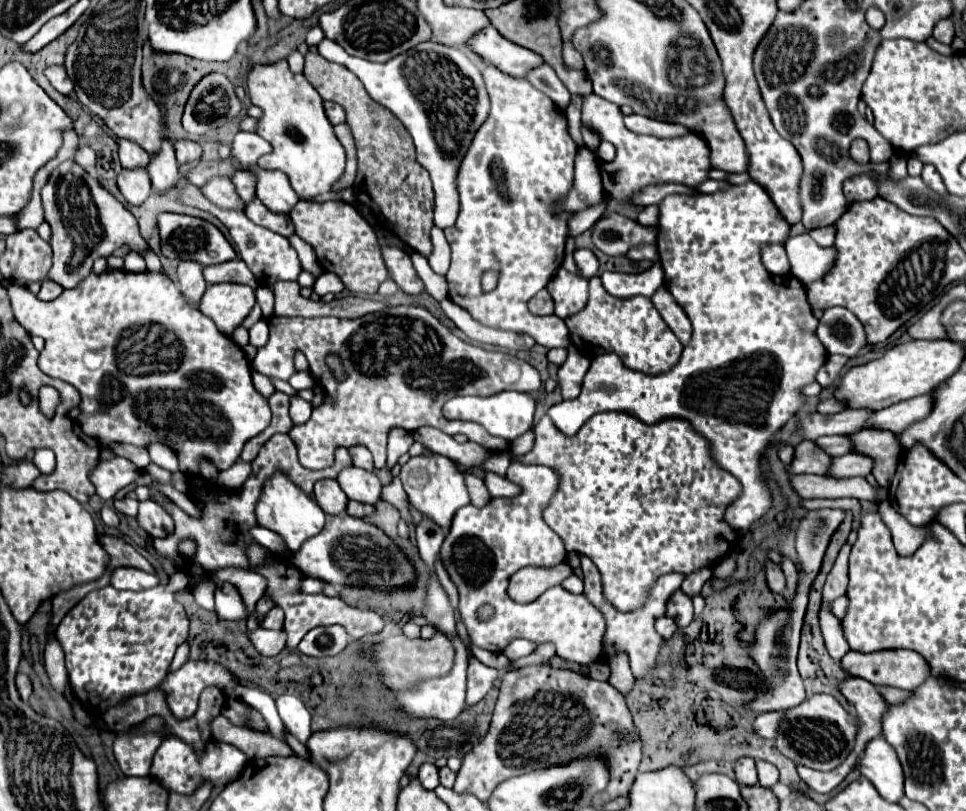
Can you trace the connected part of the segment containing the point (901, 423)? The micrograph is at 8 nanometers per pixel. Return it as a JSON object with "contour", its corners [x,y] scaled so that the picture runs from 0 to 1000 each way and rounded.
{"contour":[[[961,486],[957,488],[948,488],[942,491],[940,496],[932,496],[928,501],[915,503],[911,508],[905,508],[899,518],[894,528],[907,528],[907,530],[919,530],[919,533],[932,533],[936,530],[936,525],[942,525],[944,520],[950,520],[952,515],[957,515],[957,510],[961,510],[961,506],[965,506],[965,491],[961,491]]]}

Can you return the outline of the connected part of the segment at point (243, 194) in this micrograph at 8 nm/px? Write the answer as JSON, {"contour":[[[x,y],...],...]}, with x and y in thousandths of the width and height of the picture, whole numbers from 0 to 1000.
{"contour":[[[242,212],[240,215],[240,227],[244,229],[244,237],[251,247],[259,247],[265,242],[265,219],[257,212]]]}

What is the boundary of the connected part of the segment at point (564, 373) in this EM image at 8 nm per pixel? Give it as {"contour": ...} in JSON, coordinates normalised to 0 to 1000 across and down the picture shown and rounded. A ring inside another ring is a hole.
{"contour":[[[594,424],[588,427],[588,441],[586,446],[578,454],[578,473],[582,478],[582,491],[584,493],[594,493],[600,486],[602,466],[611,451],[611,441],[600,436]]]}

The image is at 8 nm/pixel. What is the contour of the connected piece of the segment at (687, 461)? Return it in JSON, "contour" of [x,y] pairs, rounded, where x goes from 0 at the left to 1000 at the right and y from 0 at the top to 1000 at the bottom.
{"contour":[[[629,508],[629,510],[613,513],[607,520],[607,525],[602,525],[600,533],[596,538],[592,538],[592,540],[580,535],[576,530],[576,525],[571,525],[571,518],[567,513],[563,513],[551,530],[553,530],[553,552],[545,562],[538,562],[536,567],[542,570],[542,572],[569,575],[578,584],[578,609],[571,612],[571,617],[567,619],[567,626],[563,626],[563,631],[561,631],[561,639],[582,663],[586,681],[605,683],[605,686],[609,686],[617,695],[617,700],[623,708],[625,732],[640,752],[650,755],[650,752],[656,752],[656,750],[665,747],[669,742],[669,727],[673,725],[675,718],[679,718],[679,713],[683,713],[687,708],[694,708],[694,705],[714,708],[714,705],[725,703],[729,698],[739,698],[764,668],[764,656],[756,654],[756,649],[747,641],[747,634],[749,634],[752,624],[766,609],[766,594],[762,589],[758,589],[752,580],[745,580],[737,570],[737,562],[733,560],[733,545],[729,545],[729,540],[725,540],[716,530],[716,525],[712,525],[712,520],[692,518],[692,520],[683,520],[683,525],[667,525],[665,520],[658,520],[658,515],[654,515],[652,510]]]}

